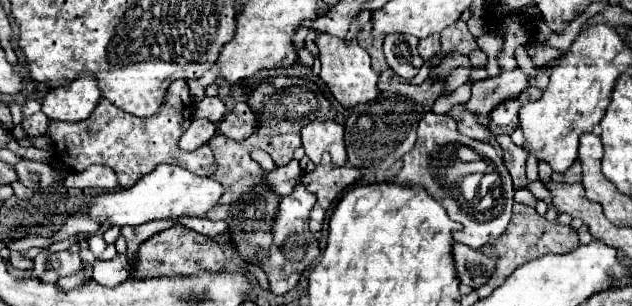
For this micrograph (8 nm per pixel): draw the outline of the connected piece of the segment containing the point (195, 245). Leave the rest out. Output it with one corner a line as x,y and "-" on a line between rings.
181,224
167,228
149,240
145,240
137,248
137,260
133,262
131,274
137,278
151,278
151,276
191,276
201,270
221,270
225,264
225,252
223,246
191,228
185,228

